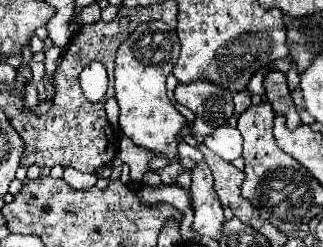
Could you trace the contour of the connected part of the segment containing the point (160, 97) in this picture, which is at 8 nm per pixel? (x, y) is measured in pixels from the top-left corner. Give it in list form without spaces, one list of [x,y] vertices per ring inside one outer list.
[[[147,21],[139,23],[137,29],[129,33],[127,41],[123,41],[123,45],[117,49],[117,59],[115,59],[115,99],[121,109],[119,127],[135,145],[151,149],[153,153],[163,155],[171,161],[177,159],[177,133],[185,127],[185,117],[173,107],[173,103],[167,99],[165,93],[165,77],[171,73],[177,57],[179,57],[177,31],[169,29],[163,21]]]

